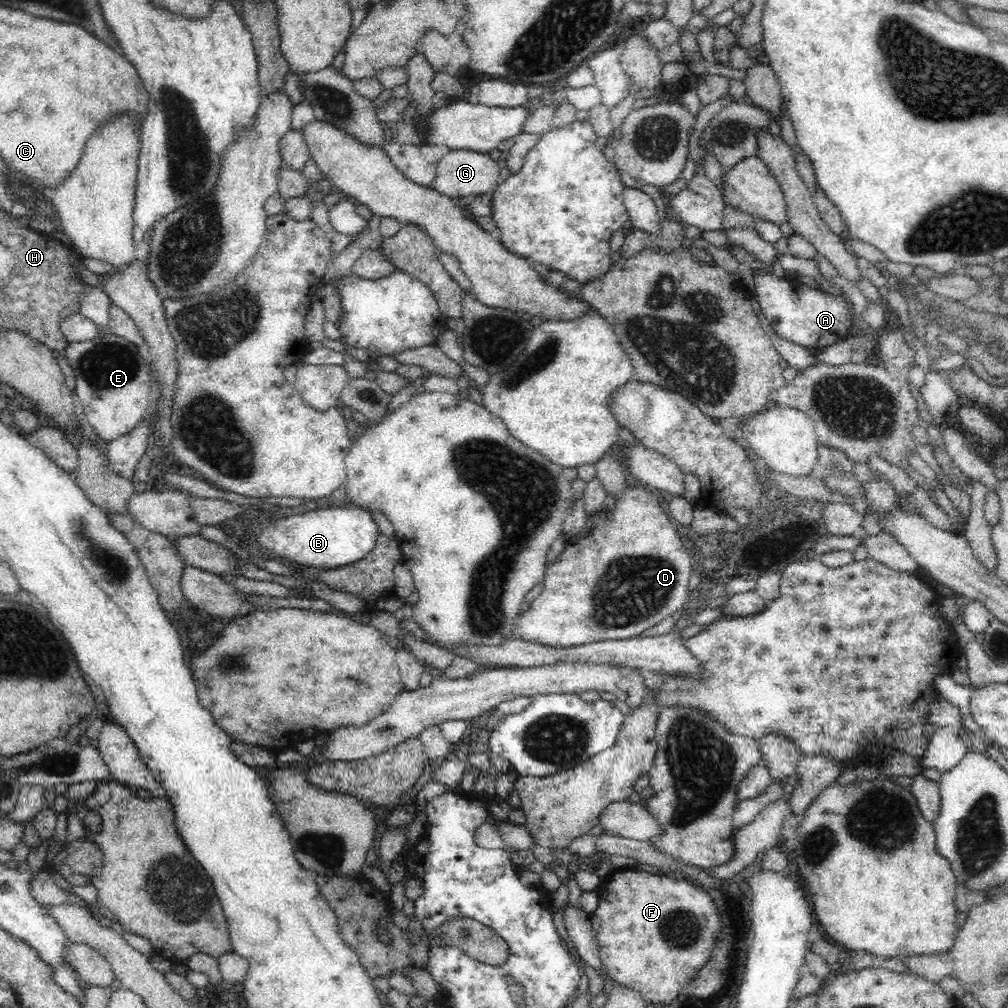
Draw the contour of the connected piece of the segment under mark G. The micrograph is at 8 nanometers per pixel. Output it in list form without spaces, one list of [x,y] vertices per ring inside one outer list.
[[[451,150],[443,157],[439,158],[434,180],[428,186],[434,192],[448,196],[450,199],[455,197],[465,197],[474,195],[484,195],[494,192],[496,186],[501,185],[500,166],[498,160],[494,160],[490,155],[470,150]]]

